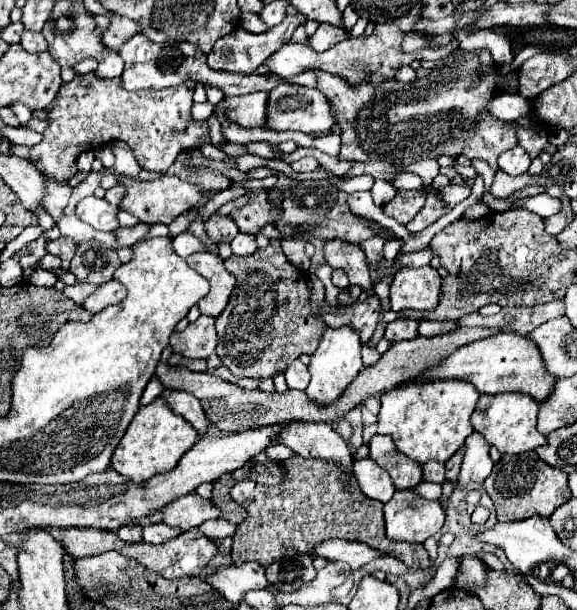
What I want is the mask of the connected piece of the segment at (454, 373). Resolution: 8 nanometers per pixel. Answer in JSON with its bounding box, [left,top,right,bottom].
[414,331,556,403]

